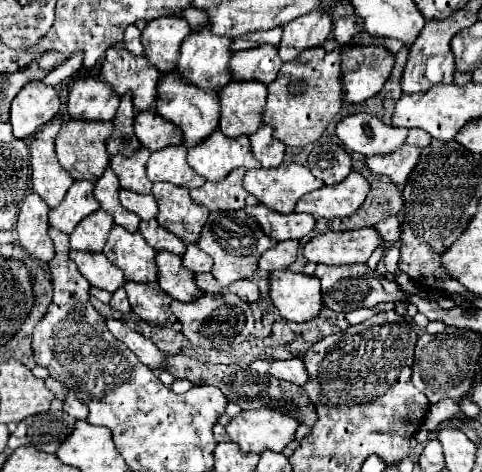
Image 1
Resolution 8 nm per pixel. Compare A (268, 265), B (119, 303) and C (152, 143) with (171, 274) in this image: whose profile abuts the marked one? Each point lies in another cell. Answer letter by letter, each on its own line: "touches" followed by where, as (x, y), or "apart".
A: apart
B: apart
C: apart

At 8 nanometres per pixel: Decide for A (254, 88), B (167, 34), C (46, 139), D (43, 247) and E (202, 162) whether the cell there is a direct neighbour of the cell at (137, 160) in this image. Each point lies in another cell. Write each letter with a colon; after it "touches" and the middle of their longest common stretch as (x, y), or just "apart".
A: apart
B: apart
C: apart
D: apart
E: apart

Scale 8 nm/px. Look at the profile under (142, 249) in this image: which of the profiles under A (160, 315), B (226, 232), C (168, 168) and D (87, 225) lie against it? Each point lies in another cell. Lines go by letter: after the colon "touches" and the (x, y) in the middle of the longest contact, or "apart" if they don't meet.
A: touches (140, 283)
B: apart
C: apart
D: touches (106, 238)

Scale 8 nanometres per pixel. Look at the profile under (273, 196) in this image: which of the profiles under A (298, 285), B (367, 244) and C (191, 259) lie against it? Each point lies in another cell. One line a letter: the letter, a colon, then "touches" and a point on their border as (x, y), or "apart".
A: apart
B: apart
C: apart

